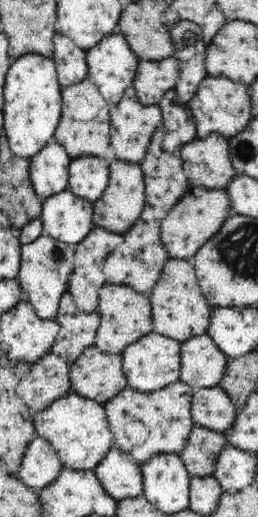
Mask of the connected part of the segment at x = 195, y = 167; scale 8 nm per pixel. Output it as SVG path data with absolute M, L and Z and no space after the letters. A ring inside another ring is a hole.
M211 133L204 139L195 139L181 148L182 169L191 186L208 189L226 189L239 172L233 166L228 137Z

